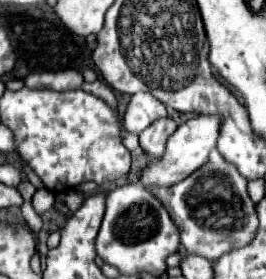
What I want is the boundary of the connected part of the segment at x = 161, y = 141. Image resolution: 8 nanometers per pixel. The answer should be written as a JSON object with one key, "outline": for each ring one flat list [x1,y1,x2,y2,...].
{"outline":[[169,116,169,118,159,118,157,122,153,122,153,126,149,126,145,132,141,132,139,142,141,146,147,150,149,160,157,158,163,154,165,150,165,140,177,130,177,122]]}

